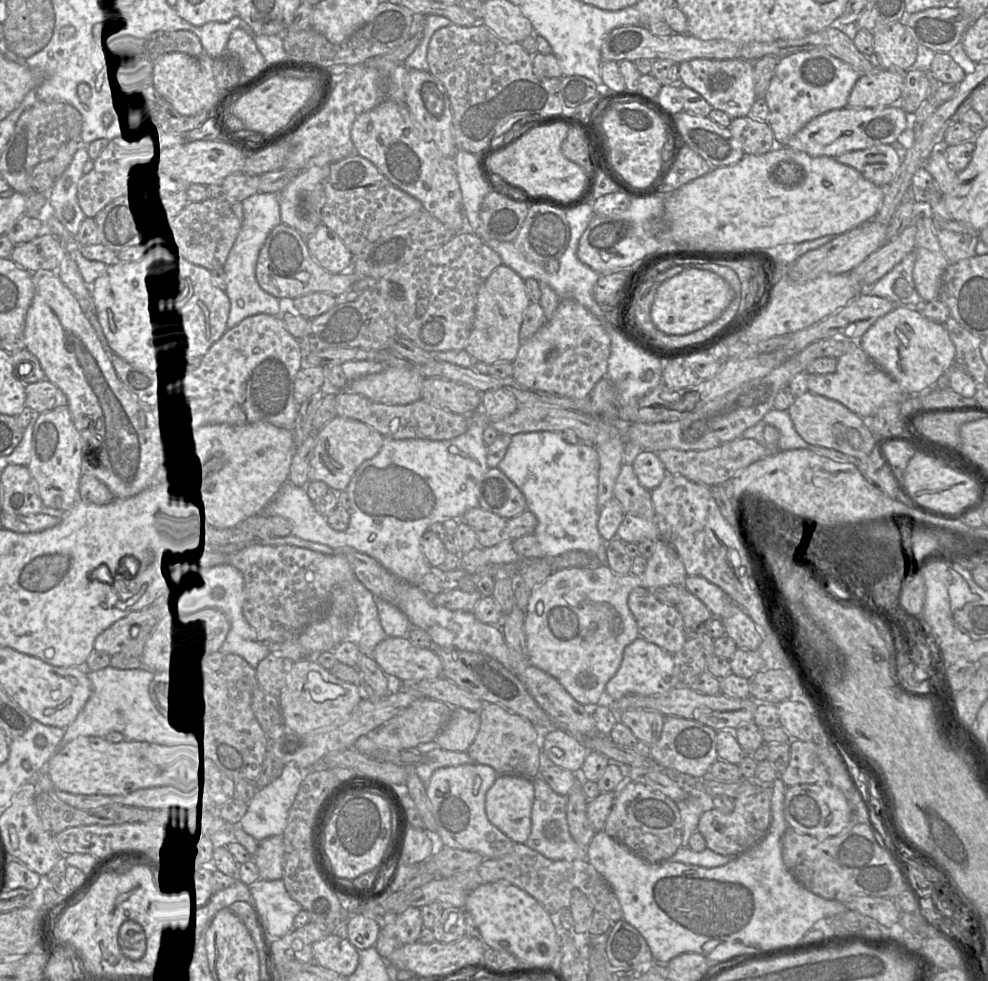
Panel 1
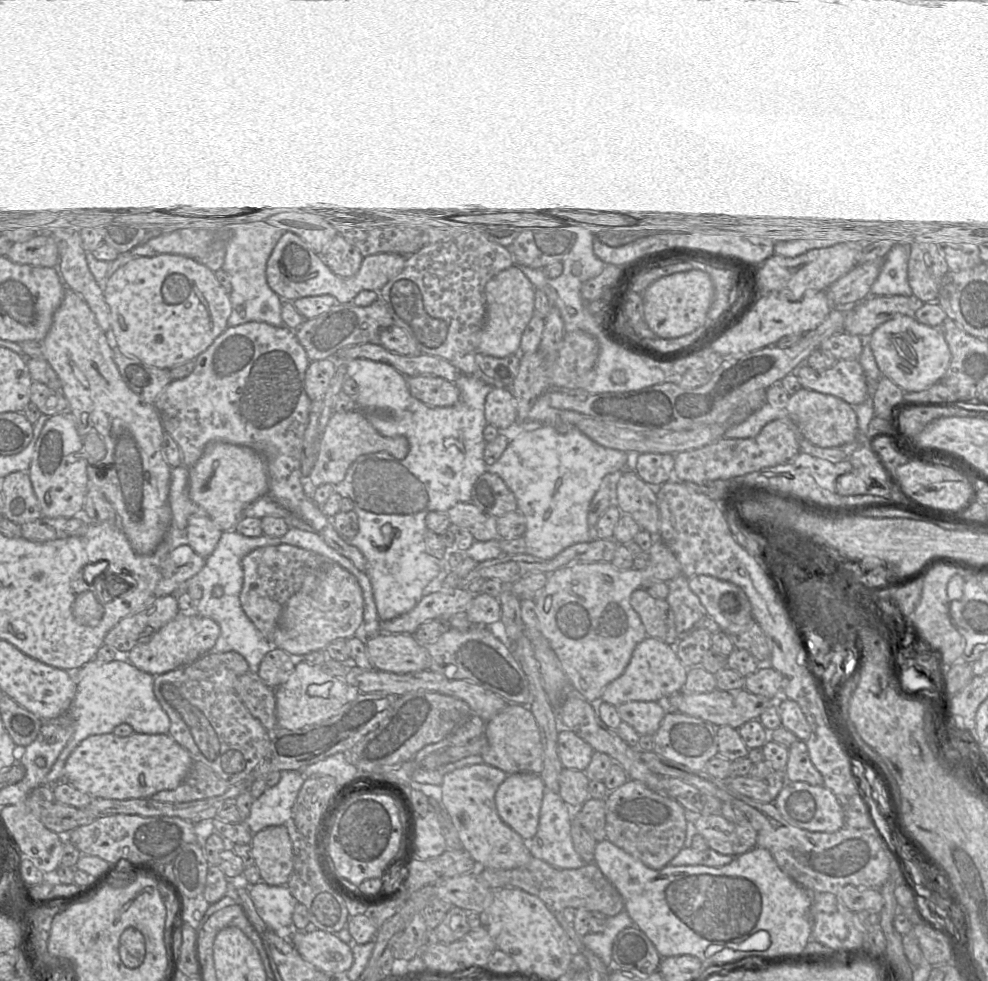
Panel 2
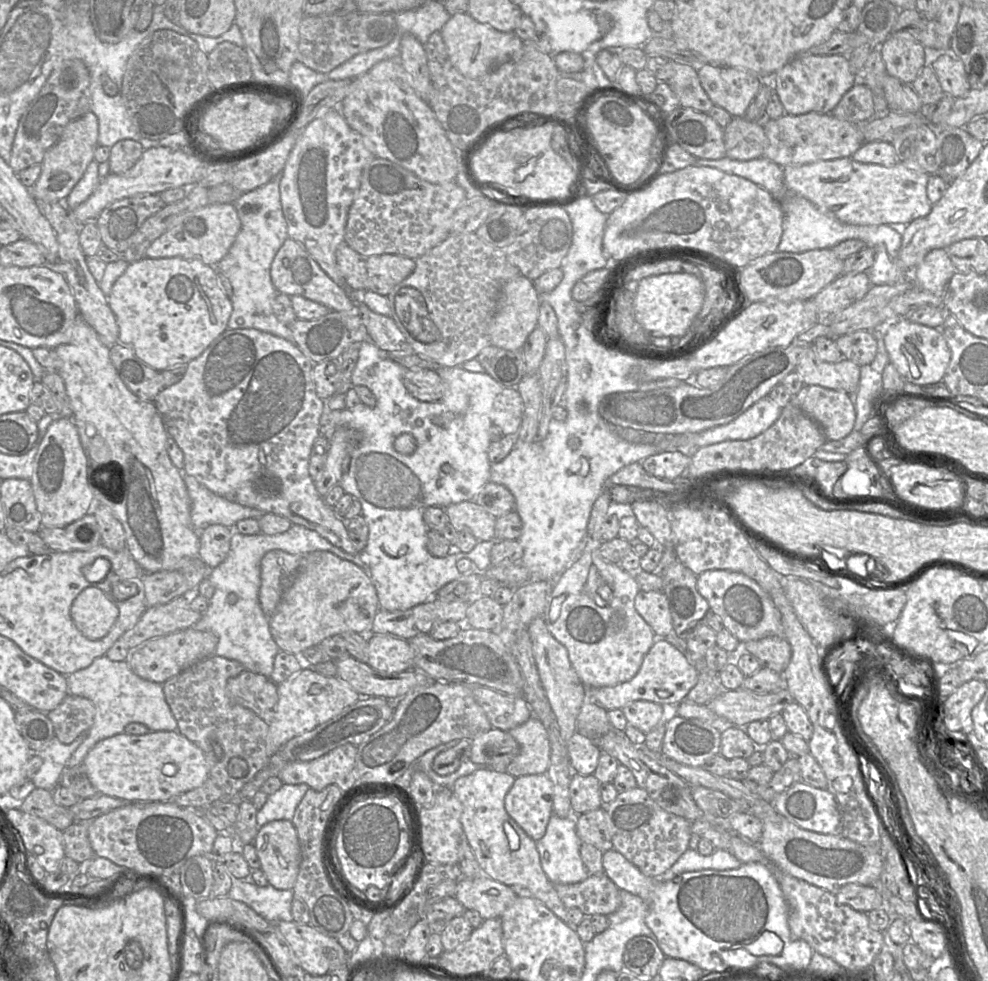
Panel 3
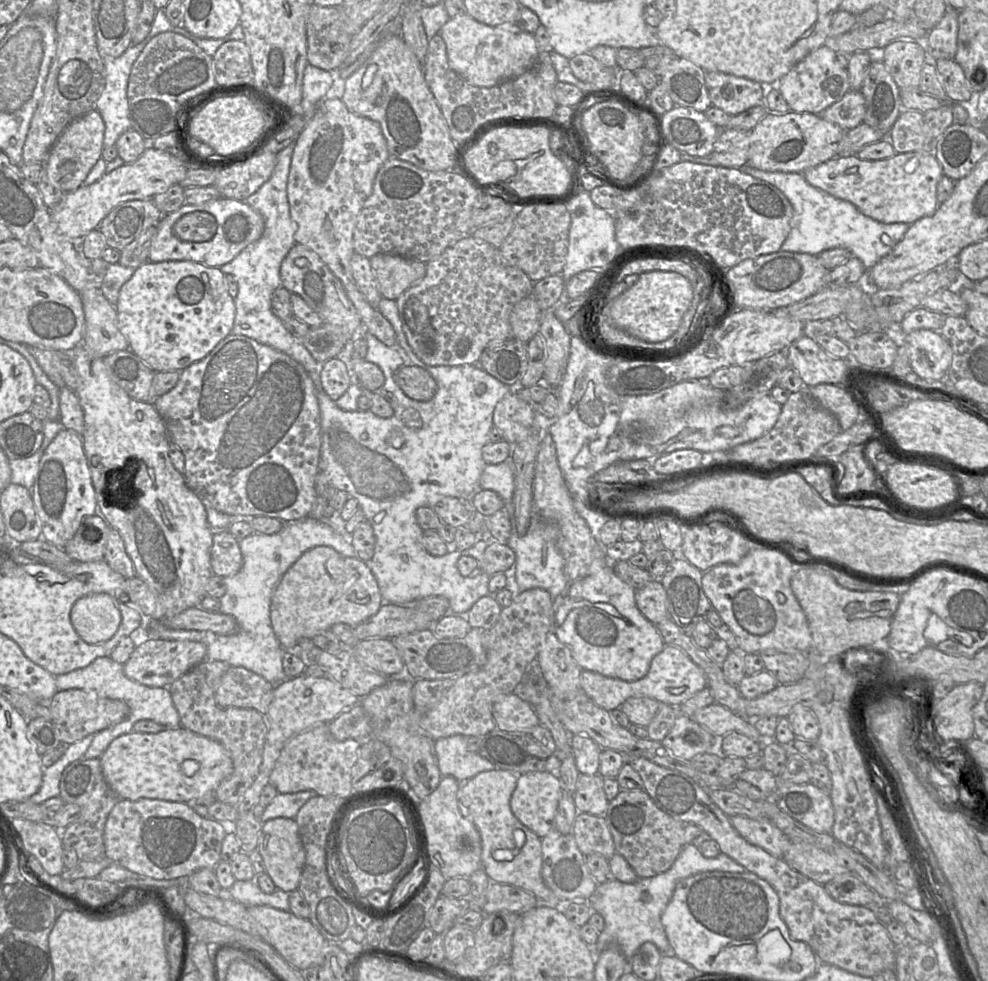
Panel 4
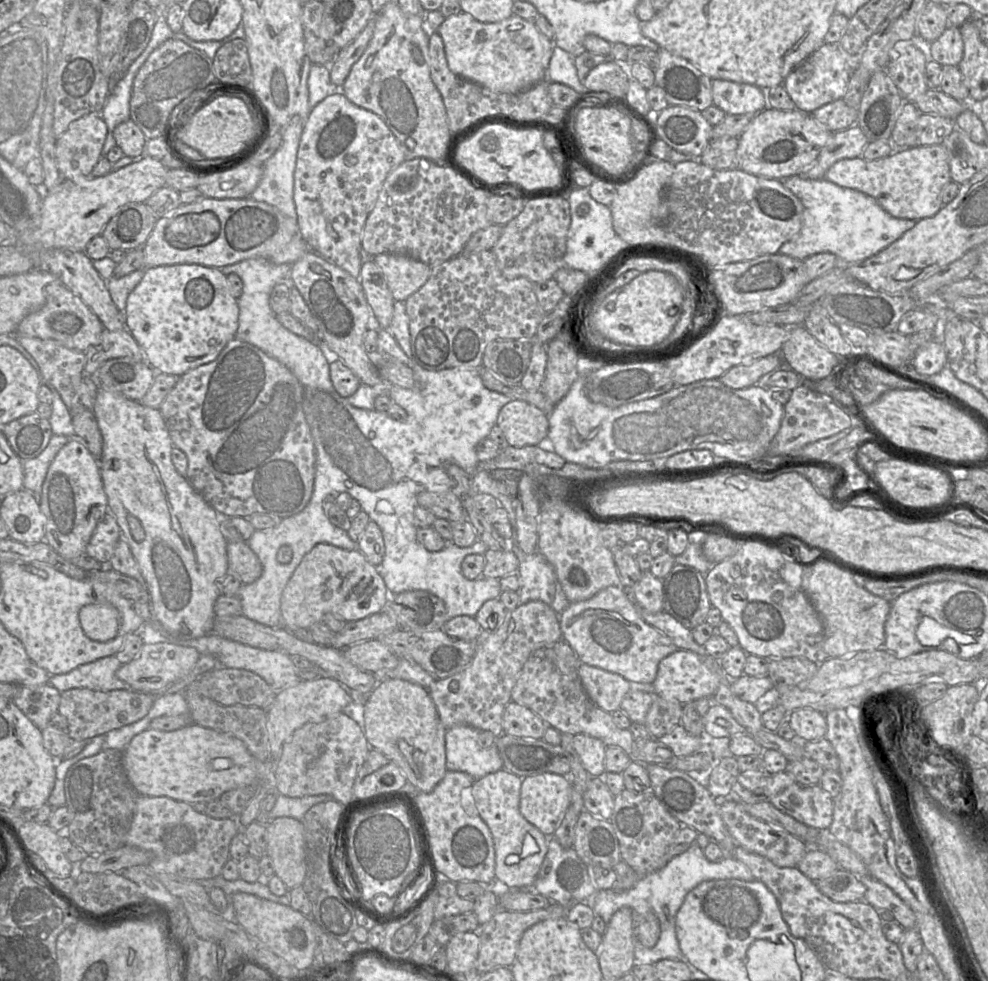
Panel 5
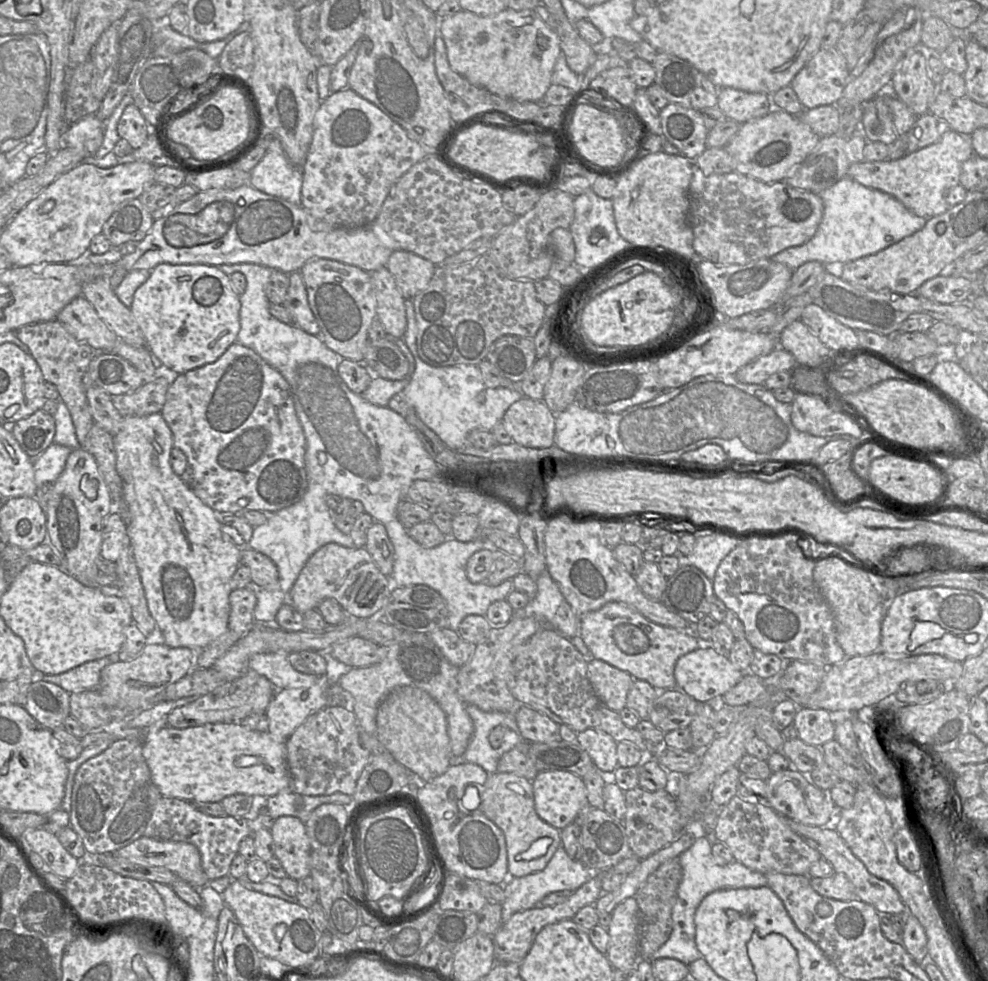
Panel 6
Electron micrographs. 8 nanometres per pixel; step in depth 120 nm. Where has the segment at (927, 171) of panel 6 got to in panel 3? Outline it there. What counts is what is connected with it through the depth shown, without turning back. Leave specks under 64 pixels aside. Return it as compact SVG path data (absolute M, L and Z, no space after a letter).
M852 157L821 160L802 165L783 167L784 185L791 195L808 199L819 210L842 223L872 226L909 224L929 214L932 208L927 197L929 174L911 169L902 162L893 167L859 163Z

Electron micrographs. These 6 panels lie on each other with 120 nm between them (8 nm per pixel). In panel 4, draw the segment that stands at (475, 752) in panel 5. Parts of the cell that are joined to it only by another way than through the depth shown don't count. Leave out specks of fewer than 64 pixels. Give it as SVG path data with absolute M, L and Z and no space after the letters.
M453 735L434 741L434 751L442 776L452 776L458 782L465 782L480 772L500 770L478 752L467 749L467 737Z

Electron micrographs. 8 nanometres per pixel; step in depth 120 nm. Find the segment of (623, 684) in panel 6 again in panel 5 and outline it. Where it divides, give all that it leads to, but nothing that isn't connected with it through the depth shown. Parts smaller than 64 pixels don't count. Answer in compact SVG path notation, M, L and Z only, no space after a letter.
M584 663L580 664L579 677L591 701L609 713L621 709L624 697L631 691L631 682L621 675Z

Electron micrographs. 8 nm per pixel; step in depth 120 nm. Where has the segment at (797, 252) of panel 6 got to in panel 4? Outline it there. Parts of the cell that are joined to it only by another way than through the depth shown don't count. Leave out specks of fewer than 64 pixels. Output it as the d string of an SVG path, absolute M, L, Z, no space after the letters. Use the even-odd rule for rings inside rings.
M748 164L739 167L742 172L753 176L754 178L765 181L779 189L789 200L793 208L793 216L790 220L790 232L783 242L780 251L807 253L818 256L825 250L832 248L845 248L849 250L852 256L857 257L864 265L865 270L869 270L876 265L883 257L888 255L891 250L900 242L911 224L891 223L885 224L878 222L862 214L852 203L838 199L812 185L810 185L802 172L779 172L764 171L754 168ZM882 234L890 237L890 244L884 245L881 242Z

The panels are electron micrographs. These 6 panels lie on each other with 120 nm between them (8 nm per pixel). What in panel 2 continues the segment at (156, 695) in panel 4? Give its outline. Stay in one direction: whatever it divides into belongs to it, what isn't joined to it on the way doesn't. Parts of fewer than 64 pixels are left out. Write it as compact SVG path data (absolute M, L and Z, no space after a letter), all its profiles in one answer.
M120 657L109 663L92 659L72 674L76 694L67 713L72 717L74 733L47 774L46 784L41 786L68 783L64 779L65 763L75 748L91 735L112 733L120 724L129 724L134 733L148 735L168 734L170 730L170 719L153 692L154 676L140 671L126 658Z

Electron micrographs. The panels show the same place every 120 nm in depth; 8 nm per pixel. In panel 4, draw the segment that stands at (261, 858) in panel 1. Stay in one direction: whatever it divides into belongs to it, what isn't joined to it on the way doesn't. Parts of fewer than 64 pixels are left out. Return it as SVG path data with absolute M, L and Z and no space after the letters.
M273 818L263 823L256 850L263 859L265 873L271 878L277 890L290 893L298 888L305 852L294 819Z

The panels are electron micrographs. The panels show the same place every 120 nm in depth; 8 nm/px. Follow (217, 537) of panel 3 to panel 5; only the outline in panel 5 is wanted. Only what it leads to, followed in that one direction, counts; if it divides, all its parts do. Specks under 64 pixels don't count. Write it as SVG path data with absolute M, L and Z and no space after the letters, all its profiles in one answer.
M228 542L228 572L235 575L242 584L256 581L262 574L262 565L247 542Z

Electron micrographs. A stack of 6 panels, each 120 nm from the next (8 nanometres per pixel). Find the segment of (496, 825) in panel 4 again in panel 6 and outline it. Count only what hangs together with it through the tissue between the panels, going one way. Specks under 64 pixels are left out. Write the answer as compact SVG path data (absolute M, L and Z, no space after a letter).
M496 772L488 776L484 785L473 784L472 786L477 787L479 791L481 803L478 809L481 809L484 815L495 823L505 835L509 875L523 877L542 871L562 844L560 830L543 821L535 810L532 781L511 773Z

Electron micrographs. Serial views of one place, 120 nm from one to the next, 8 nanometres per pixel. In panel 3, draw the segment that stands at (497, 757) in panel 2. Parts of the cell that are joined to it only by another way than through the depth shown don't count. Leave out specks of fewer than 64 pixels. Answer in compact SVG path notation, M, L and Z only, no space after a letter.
M532 716L527 722L508 731L520 746L519 754L506 767L515 778L521 775L545 774L549 767L551 747L542 722Z

